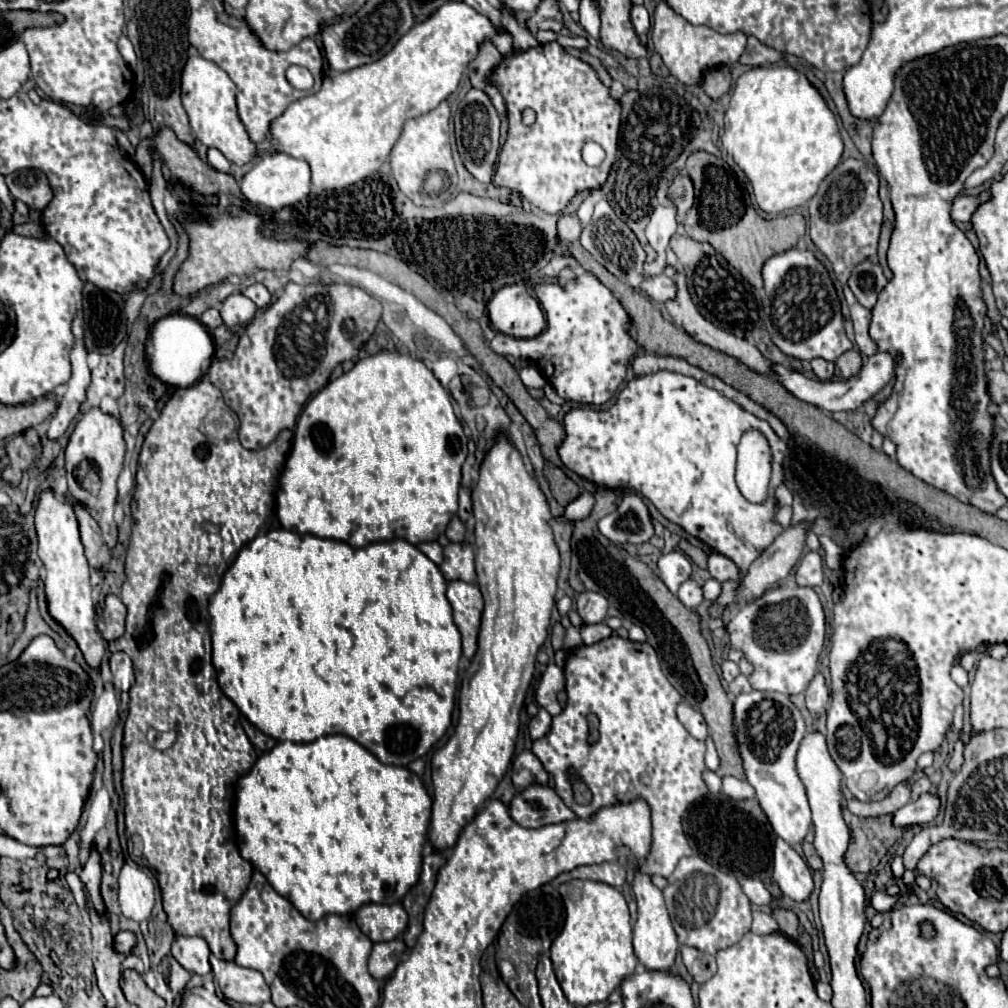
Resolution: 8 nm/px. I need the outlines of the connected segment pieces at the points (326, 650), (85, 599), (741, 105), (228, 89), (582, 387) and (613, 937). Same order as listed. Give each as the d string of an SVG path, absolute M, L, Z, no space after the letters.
M275 529L265 535L259 535L239 551L233 565L225 571L219 591L209 599L212 664L217 669L217 681L221 685L221 691L257 729L279 741L309 743L323 735L341 733L367 747L375 757L379 757L381 763L407 767L411 761L423 757L451 725L451 711L455 705L459 679L461 633L453 623L453 613L445 591L447 581L441 575L439 567L405 539L377 541L365 547L351 547L345 541L299 535L287 529Z
M43 489L35 507L35 529L39 537L39 559L45 565L45 593L49 599L49 613L75 637L85 661L99 667L105 651L105 641L95 625L93 589L89 583L89 565L85 559L83 543L79 539L79 523L75 519L75 505L59 499L53 489Z
M789 65L751 67L743 73L733 87L723 129L723 147L745 171L759 207L767 213L807 203L843 153L839 127L827 101L803 73Z
M203 57L187 59L187 63L183 67L183 75L181 75L181 101L187 111L194 136L205 147L219 149L231 163L243 165L253 157L255 145L249 141L247 131L245 131L243 123L239 121L235 93L237 93L235 83L217 63L207 61Z
M583 273L577 281L567 283L567 287L559 287L557 283L535 285L535 293L543 307L545 319L547 319L545 329L537 337L531 337L531 339L517 339L505 333L497 333L491 341L491 349L499 355L513 355L515 359L535 361L541 367L541 371L549 377L547 381L553 385L553 389L563 399L587 403L587 405L601 405L609 401L613 393L617 391L617 387L623 383L627 363L637 351L637 343L627 333L629 317L623 311L621 303L591 273Z
M573 881L563 883L559 887L559 893L565 903L565 925L563 931L555 937L551 945L551 961L555 967L555 975L559 979L559 985L565 993L565 997L575 1005L591 1005L597 1001L605 1001L613 989L619 987L619 983L631 975L639 963L633 945L631 945L631 923L629 923L629 909L625 897L611 885L597 883L597 881Z

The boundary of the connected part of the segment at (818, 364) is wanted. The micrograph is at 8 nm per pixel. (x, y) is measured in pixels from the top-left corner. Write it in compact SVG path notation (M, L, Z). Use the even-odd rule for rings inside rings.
M813 359L811 361L811 369L813 369L815 377L821 379L821 381L833 379L833 363L829 363L825 359Z

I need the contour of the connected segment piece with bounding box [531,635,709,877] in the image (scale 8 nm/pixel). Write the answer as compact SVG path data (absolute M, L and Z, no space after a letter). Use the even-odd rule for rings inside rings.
M617 635L601 639L593 645L579 645L567 651L563 671L567 679L567 685L565 685L565 691L569 697L567 707L557 717L553 717L551 731L545 737L533 741L533 747L531 747L533 753L543 763L545 771L553 777L557 795L579 817L589 817L603 805L613 805L621 801L627 803L631 799L643 797L651 807L653 847L641 871L649 875L669 877L675 871L679 859L694 853L694 848L683 830L683 815L694 803L700 801L703 795L709 793L705 779L703 779L705 743L689 741L689 733L683 731L683 723L675 715L675 709L683 701L683 697L679 695L679 691L675 691L675 687L671 687L671 683L663 675L659 655L649 643L635 643L631 639L623 639ZM587 713L595 713L599 717L599 739L595 743L589 743L587 733L585 733ZM569 769L575 769L577 775L583 779L583 783L589 787L593 799L587 805L579 805L573 799L573 787L569 783ZM643 775L647 775L649 779L647 783L641 781Z

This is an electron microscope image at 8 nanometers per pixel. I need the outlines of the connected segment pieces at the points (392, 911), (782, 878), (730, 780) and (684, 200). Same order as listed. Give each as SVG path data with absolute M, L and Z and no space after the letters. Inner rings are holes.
M367 903L357 911L357 923L361 931L375 943L397 939L405 931L407 919L409 915L399 903Z
M783 839L775 843L775 857L773 857L773 879L781 887L783 895L803 903L809 899L813 891L813 877L807 861L797 855Z
M723 777L723 793L731 799L753 799L755 797L755 789L741 779L735 777Z
M681 173L675 177L675 181L671 185L671 197L673 197L673 203L677 205L679 213L685 215L689 211L689 207L693 205L693 185L691 185L691 179L687 177L687 173Z

